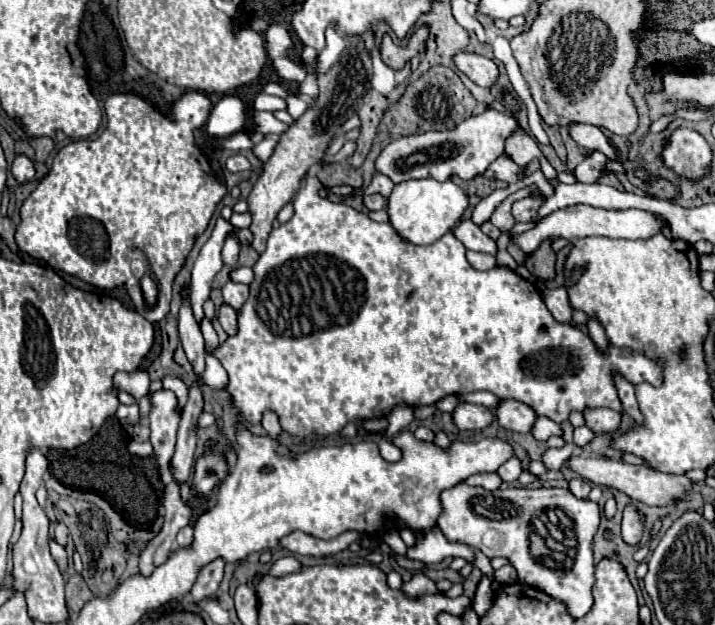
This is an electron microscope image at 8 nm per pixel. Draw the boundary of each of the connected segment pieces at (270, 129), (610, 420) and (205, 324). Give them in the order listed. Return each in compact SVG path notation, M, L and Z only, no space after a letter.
M253 110L253 112L251 112L251 116L253 116L253 122L257 124L257 130L259 130L259 132L263 132L265 136L267 136L267 134L281 134L281 132L287 128L287 124L279 122L271 112Z
M589 408L585 410L585 424L597 434L597 436L613 436L619 432L621 416L609 408Z
M203 316L203 320L201 320L201 332L203 332L203 338L207 342L207 348L215 348L219 338L217 338L217 334L213 330L213 324L211 324L211 320L207 316Z

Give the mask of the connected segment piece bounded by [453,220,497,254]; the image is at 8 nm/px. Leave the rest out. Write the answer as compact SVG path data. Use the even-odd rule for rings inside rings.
M461 220L453 228L453 234L455 234L455 238L459 238L463 242L463 246L467 250L485 252L485 254L495 254L497 252L495 240L491 240L487 234L483 234L481 228L473 220Z

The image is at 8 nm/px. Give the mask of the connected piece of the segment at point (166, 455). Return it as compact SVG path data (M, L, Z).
M159 390L151 398L153 410L149 414L149 426L151 426L151 444L153 444L153 458L159 470L159 476L163 476L169 470L169 460L175 452L175 436L181 416L175 412L175 394L167 390Z

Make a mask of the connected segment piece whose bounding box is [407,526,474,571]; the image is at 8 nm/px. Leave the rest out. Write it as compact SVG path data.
M437 526L415 530L415 546L407 548L407 556L423 564L437 564L443 558L463 556L467 561L466 566L471 566L471 571L474 567L474 554L471 548L459 542L447 542L447 538L443 538L443 532Z

